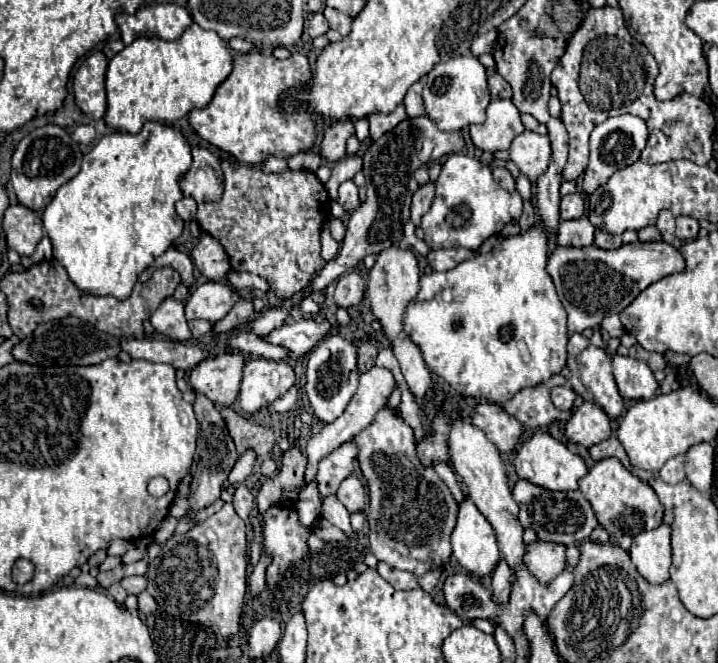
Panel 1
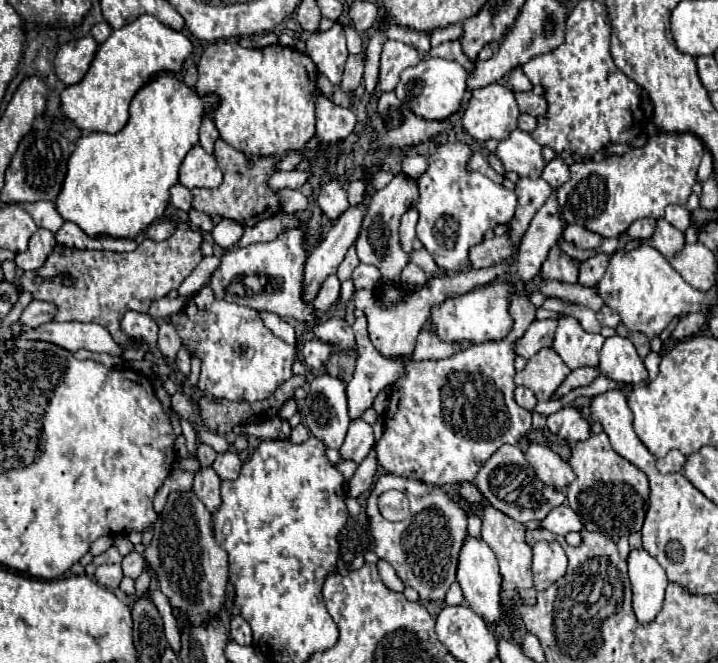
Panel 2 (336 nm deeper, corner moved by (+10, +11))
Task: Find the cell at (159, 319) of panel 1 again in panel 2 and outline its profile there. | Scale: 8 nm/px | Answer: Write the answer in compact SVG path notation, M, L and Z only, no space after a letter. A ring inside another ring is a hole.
M132 310L126 312L120 322L120 330L134 342L146 342L148 346L156 344L158 324L148 314L140 314L140 312L132 312Z

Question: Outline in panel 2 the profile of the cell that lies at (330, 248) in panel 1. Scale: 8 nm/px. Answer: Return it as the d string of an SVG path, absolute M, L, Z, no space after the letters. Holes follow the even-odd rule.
M282 188L278 192L278 198L280 198L280 204L282 204L282 210L288 212L288 214L294 214L294 212L304 210L308 206L308 200L306 200L306 196L300 190Z

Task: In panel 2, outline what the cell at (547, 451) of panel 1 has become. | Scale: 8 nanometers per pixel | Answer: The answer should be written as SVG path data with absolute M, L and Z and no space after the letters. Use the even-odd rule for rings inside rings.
M530 444L530 448L526 450L526 460L534 468L536 476L550 488L564 490L576 478L568 462L564 462L548 446Z

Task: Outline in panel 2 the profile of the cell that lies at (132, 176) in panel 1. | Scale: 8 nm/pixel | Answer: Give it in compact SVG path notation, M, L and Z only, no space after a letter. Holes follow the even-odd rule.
M158 72L150 78L130 102L130 120L118 134L90 132L76 142L76 148L68 160L68 172L56 200L56 208L64 220L78 224L86 234L108 234L114 238L136 238L152 222L160 220L168 200L170 188L178 182L178 168L186 152L198 144L198 128L202 116L212 112L218 104L216 94L198 94L186 86L174 72Z

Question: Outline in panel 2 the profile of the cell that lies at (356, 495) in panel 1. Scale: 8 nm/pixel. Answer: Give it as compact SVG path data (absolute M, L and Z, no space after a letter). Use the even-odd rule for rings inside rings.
M354 418L350 422L346 440L340 448L340 454L344 460L356 460L358 464L366 458L366 454L370 452L370 448L374 446L374 436L372 436L372 426L366 424L362 418Z

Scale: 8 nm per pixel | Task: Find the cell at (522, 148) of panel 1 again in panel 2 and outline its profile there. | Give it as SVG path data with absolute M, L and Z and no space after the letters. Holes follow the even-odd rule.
M512 130L506 140L496 148L496 156L506 170L516 172L520 178L540 178L546 162L540 154L542 146L522 130Z

